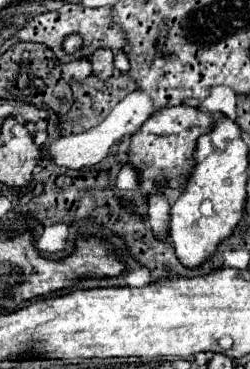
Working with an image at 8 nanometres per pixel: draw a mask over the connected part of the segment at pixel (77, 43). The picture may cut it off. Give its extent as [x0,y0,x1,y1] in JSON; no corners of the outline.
[63,35,83,53]

